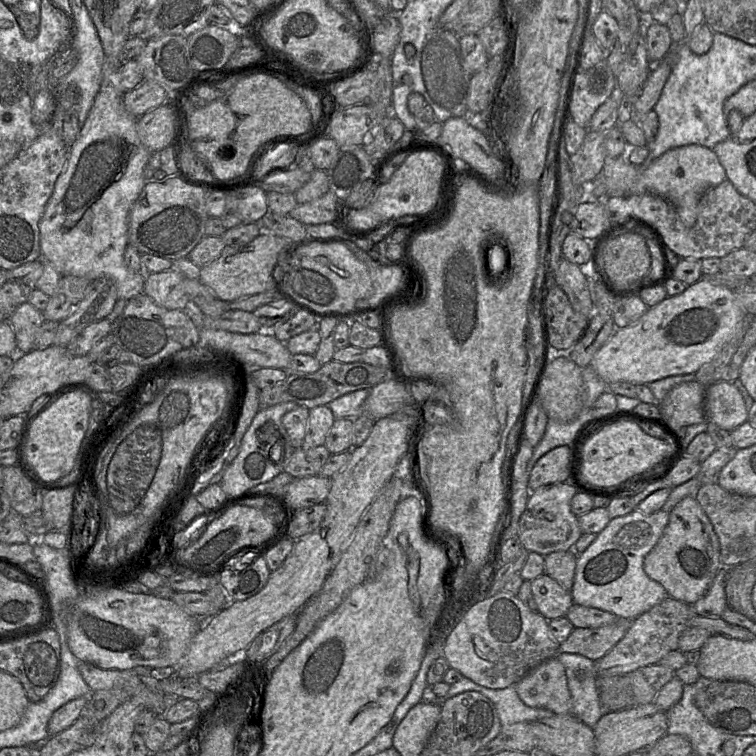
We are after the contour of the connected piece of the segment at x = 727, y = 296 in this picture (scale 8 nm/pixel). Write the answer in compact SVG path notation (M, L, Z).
M699 279L687 286L681 294L668 296L657 305L648 308L634 324L616 329L610 339L595 353L590 366L607 385L619 381L635 385L648 384L669 376L695 374L738 333L746 321L746 316L737 305L733 290Z

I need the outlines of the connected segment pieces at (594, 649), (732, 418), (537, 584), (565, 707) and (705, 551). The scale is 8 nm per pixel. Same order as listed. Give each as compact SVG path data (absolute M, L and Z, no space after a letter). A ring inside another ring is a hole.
M618 618L614 623L598 628L574 628L568 638L559 644L559 652L579 654L592 661L604 657L625 635L634 619Z
M719 381L706 387L704 409L707 421L729 432L747 421L745 401L730 382Z
M543 573L531 580L531 592L537 612L546 620L565 617L574 604L571 594L548 574Z
M555 656L531 669L515 685L521 701L556 715L572 714L572 700L565 668Z
M694 496L684 497L669 512L668 523L660 539L644 557L644 572L650 579L659 583L669 597L692 605L708 591L721 567L720 544L711 522Z

